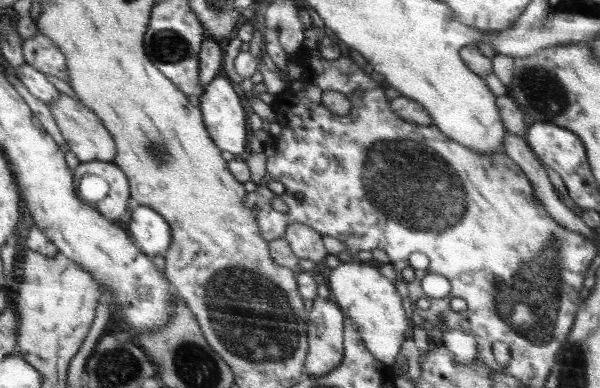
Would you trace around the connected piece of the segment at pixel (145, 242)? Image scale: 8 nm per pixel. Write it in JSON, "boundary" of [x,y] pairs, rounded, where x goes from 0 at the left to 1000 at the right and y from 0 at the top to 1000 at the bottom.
{"boundary":[[[227,526],[213,572],[218,611],[245,655],[275,655],[290,624],[287,585],[263,544]]]}

